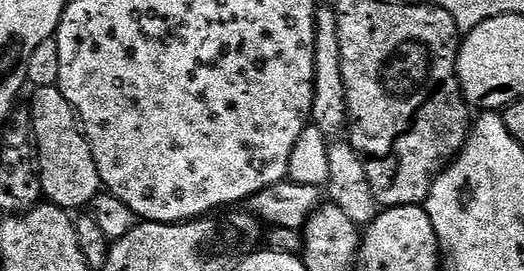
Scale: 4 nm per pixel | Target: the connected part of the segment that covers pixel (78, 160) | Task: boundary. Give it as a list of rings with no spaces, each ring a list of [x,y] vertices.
[[[39,86],[33,94],[33,134],[37,137],[35,162],[41,175],[42,195],[52,205],[70,212],[88,207],[102,193],[101,177],[95,168],[95,156],[73,113],[73,105],[56,86]]]

